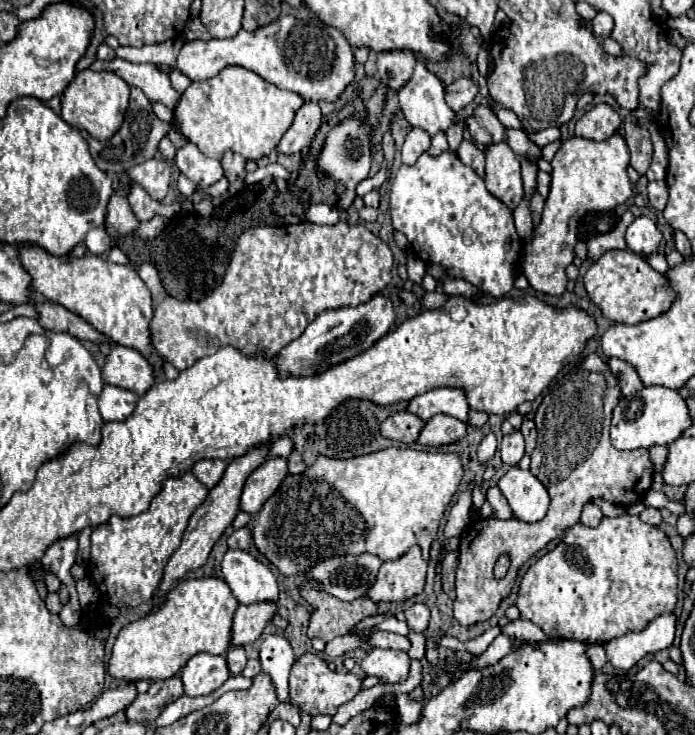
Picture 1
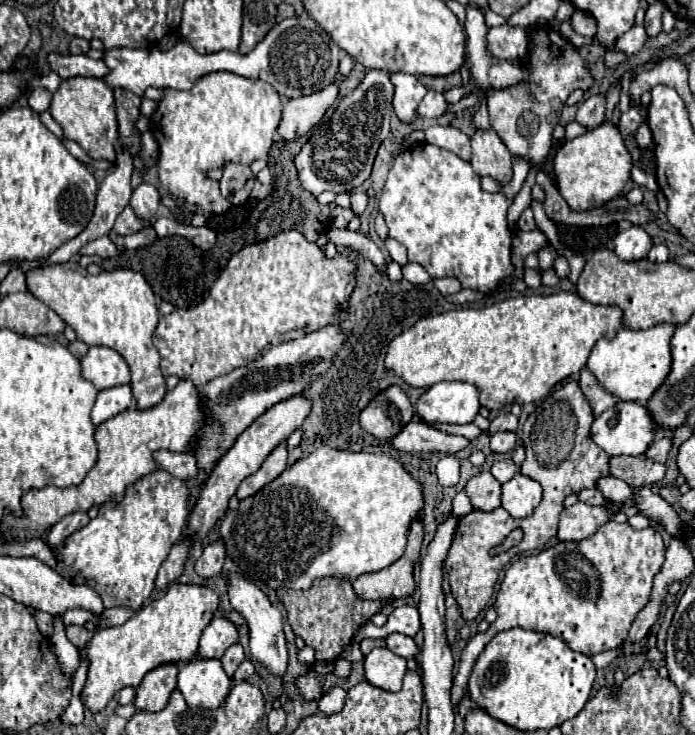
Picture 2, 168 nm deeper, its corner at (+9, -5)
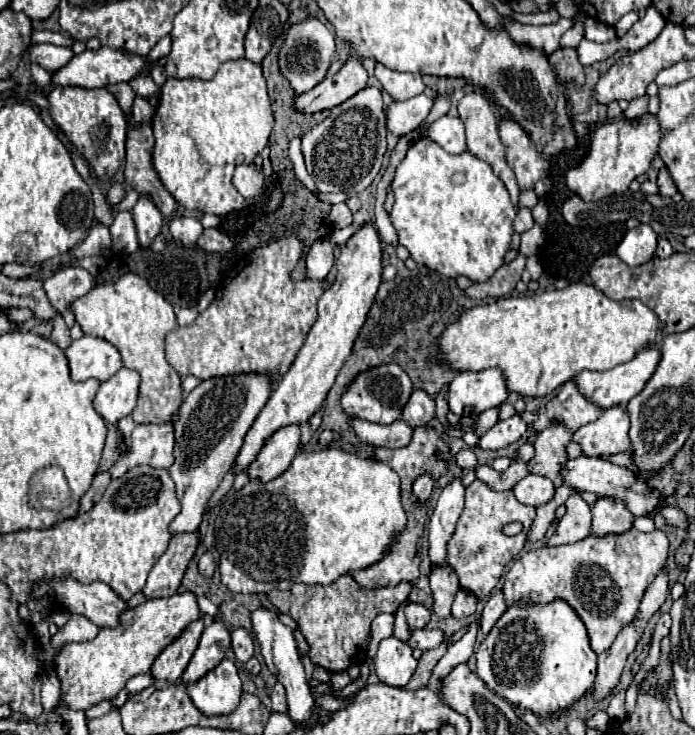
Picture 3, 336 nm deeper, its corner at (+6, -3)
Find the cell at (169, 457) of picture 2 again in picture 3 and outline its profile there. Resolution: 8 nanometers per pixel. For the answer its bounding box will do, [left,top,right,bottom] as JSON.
[110,425,174,479]

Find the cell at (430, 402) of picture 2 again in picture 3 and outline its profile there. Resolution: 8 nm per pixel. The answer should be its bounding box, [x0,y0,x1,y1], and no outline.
[448,369,508,415]

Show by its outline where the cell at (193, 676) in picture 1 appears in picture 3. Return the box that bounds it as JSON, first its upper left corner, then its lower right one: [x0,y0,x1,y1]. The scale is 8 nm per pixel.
[186,659,242,715]

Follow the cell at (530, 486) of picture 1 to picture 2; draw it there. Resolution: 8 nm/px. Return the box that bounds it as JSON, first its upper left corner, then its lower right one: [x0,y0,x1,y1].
[503,473,541,519]

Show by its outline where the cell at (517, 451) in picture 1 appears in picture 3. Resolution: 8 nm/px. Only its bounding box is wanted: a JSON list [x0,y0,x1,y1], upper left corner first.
[480,415,526,449]

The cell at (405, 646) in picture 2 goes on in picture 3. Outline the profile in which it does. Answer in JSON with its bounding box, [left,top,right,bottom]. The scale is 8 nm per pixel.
[406,629,444,651]

